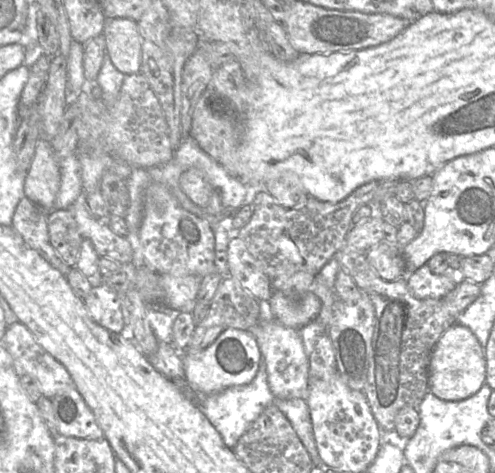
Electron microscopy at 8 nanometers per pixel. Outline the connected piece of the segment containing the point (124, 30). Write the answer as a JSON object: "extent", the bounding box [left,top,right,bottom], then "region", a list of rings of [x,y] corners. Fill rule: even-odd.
{"extent":[103,18,142,74],"region":[[[106,18],[103,35],[113,65],[123,74],[140,73],[142,38],[138,22],[129,18]]]}

